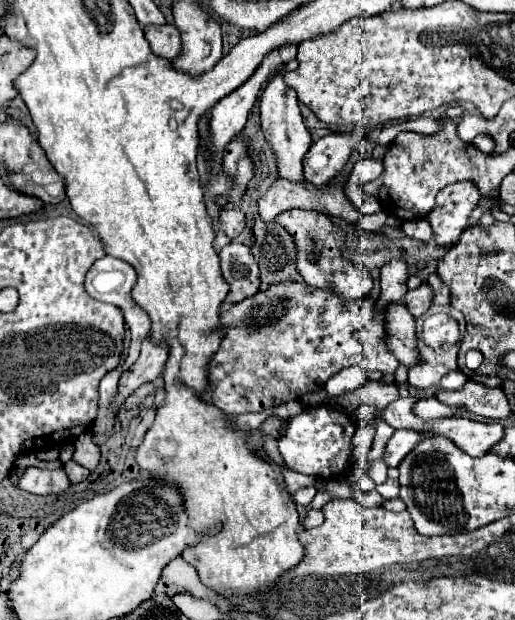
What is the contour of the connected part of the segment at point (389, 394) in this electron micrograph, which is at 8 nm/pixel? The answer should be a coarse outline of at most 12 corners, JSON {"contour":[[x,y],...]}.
{"contour":[[366,380],[352,394],[334,400],[350,410],[350,400],[384,410],[398,400],[396,384]]}

